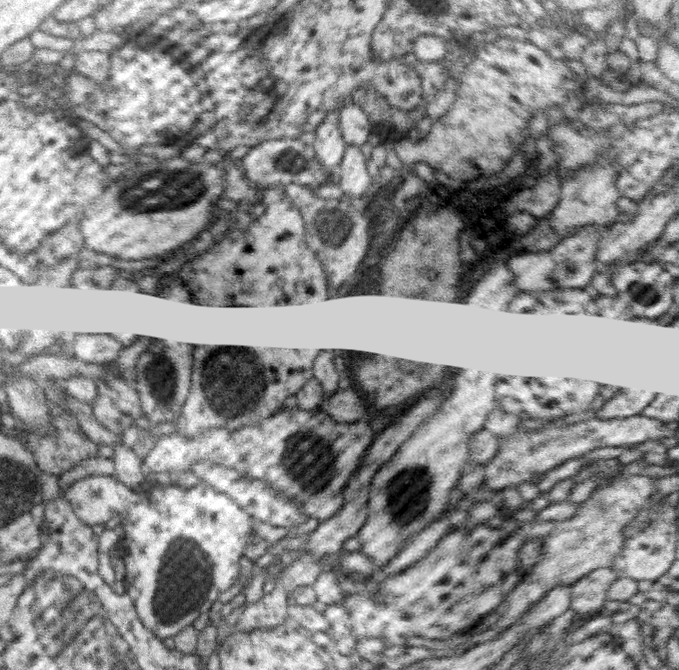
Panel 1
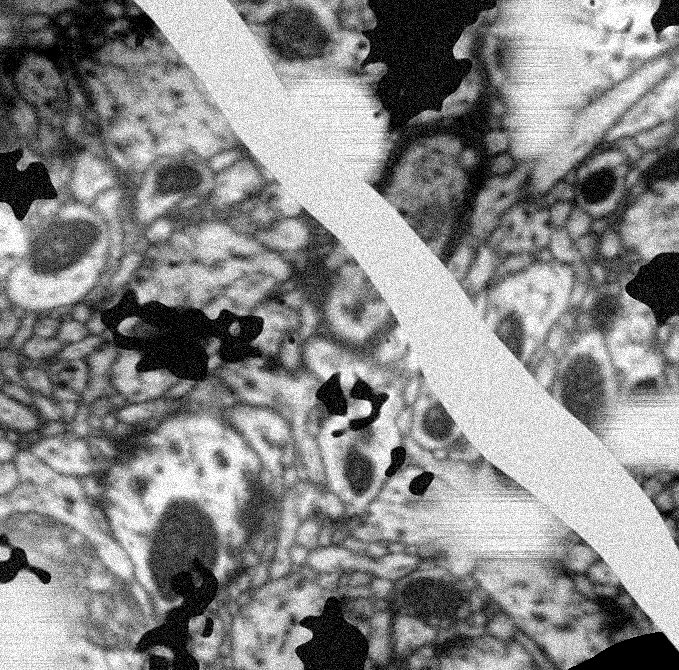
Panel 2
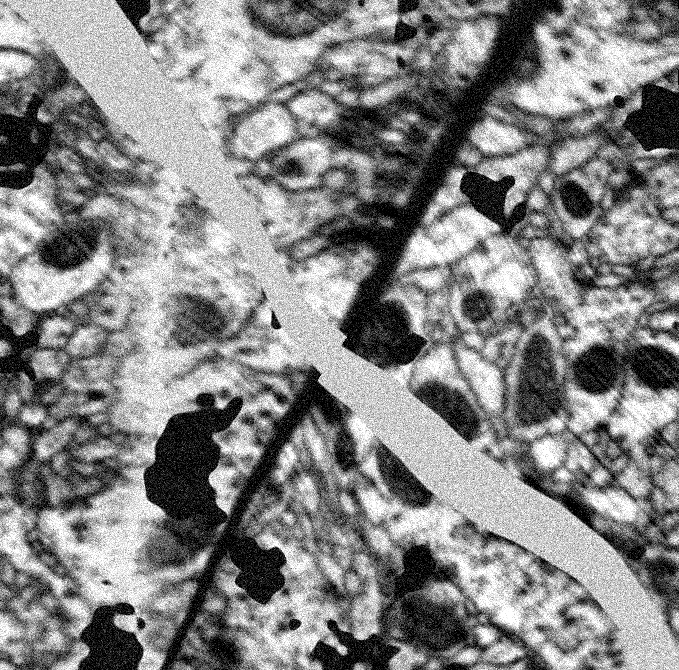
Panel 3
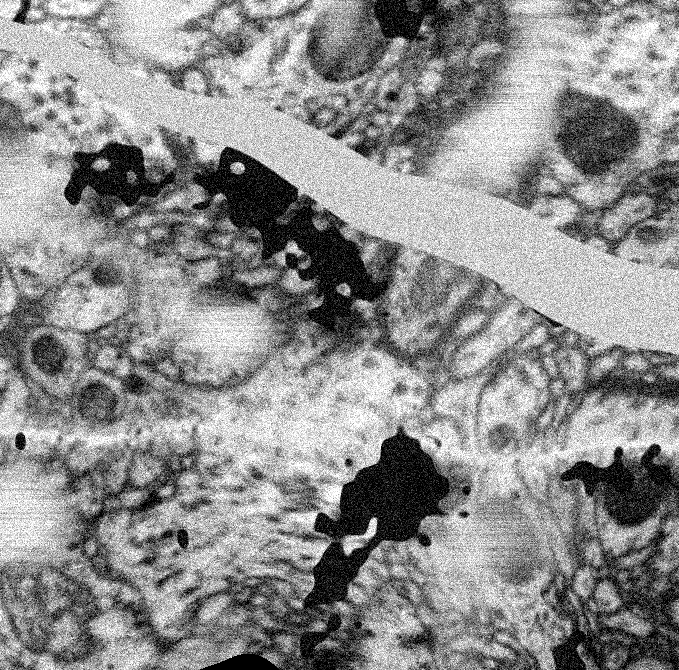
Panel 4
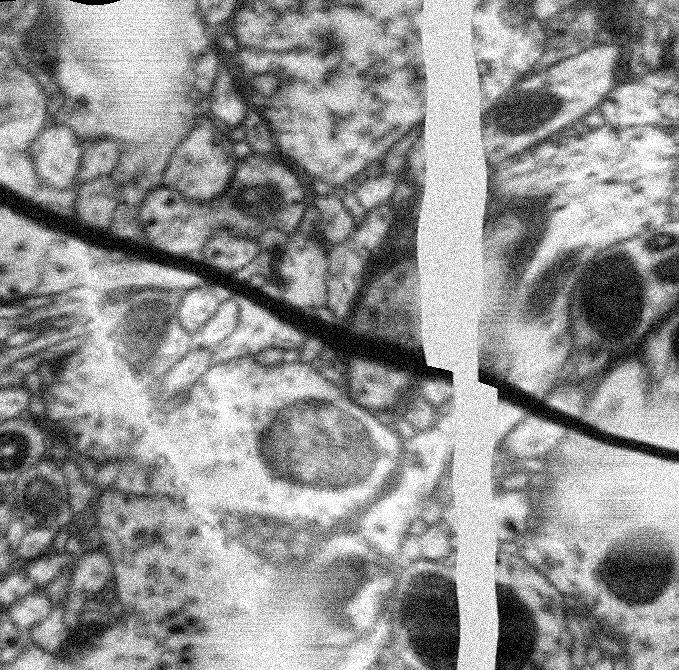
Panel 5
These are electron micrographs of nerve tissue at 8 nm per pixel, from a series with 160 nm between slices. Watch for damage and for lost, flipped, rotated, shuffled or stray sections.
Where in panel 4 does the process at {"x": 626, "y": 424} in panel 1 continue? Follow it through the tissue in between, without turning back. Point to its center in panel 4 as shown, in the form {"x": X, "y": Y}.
{"x": 508, "y": 404}

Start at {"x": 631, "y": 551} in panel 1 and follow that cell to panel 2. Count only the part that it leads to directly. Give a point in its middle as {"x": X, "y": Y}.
{"x": 627, "y": 325}

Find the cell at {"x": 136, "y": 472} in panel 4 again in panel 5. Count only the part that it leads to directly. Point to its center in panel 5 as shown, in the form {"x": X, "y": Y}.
{"x": 35, "y": 607}

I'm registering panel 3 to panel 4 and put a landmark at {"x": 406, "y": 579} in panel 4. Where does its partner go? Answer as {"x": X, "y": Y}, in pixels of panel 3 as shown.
{"x": 302, "y": 526}

